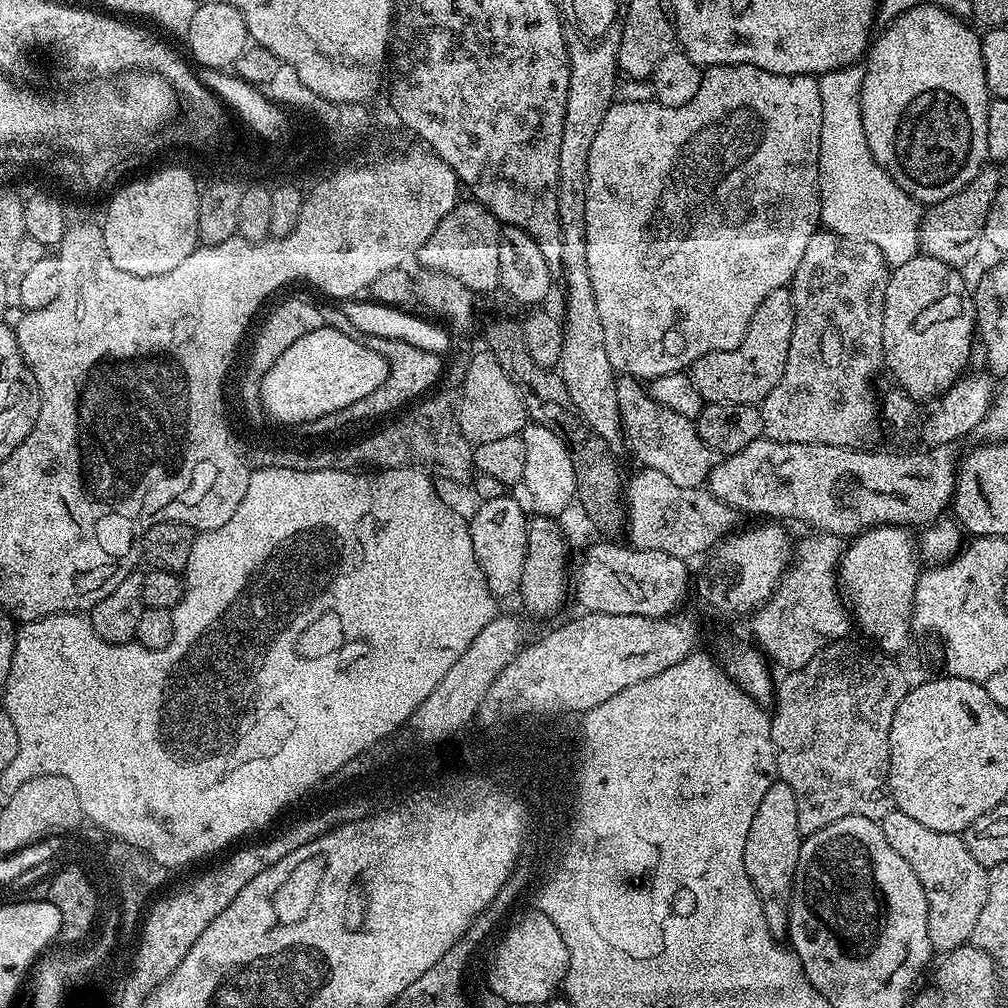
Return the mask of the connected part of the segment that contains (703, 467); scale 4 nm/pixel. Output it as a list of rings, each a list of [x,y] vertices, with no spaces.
[[[621,375],[616,381],[616,389],[620,426],[627,447],[632,447],[641,465],[666,474],[670,482],[683,488],[701,487],[712,473],[714,453],[706,446],[706,442],[702,442],[702,438],[698,438],[694,421],[682,414],[674,414],[674,410],[666,410],[666,406],[654,402],[647,387],[637,377]]]

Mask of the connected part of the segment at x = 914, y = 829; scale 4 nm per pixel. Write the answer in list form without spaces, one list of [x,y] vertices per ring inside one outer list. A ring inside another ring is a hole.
[[[899,810],[887,812],[884,819],[879,821],[879,826],[882,834],[886,834],[886,842],[890,842],[890,846],[894,846],[894,850],[902,854],[906,862],[910,862],[910,870],[914,870],[914,874],[918,874],[918,882],[922,882],[933,949],[943,954],[969,943],[974,934],[974,925],[982,915],[982,906],[986,906],[988,869],[974,859],[970,850],[966,850],[963,835],[930,830],[930,826],[922,826],[922,822]]]

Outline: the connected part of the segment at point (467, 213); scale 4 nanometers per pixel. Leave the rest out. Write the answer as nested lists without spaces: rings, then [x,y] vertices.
[[[475,202],[464,203],[457,203],[456,208],[450,210],[450,214],[446,214],[446,218],[442,218],[442,222],[438,222],[438,230],[434,230],[434,234],[430,234],[426,246],[422,246],[422,250],[418,254],[418,260],[424,263],[421,265],[425,269],[448,274],[450,278],[456,278],[458,282],[462,282],[462,286],[466,286],[471,292],[483,294],[483,292],[497,291],[500,288],[498,254],[502,225],[495,214],[490,209],[485,208],[483,204]]]

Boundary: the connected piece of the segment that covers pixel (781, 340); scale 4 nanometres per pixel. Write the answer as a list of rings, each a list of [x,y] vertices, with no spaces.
[[[779,288],[766,294],[762,306],[758,306],[758,310],[754,310],[754,318],[750,318],[750,326],[742,342],[738,342],[734,350],[711,352],[692,363],[690,375],[704,403],[726,406],[763,404],[786,370],[786,354],[790,354],[790,338],[795,325],[796,307],[791,291]]]

